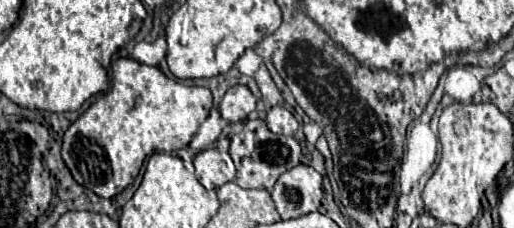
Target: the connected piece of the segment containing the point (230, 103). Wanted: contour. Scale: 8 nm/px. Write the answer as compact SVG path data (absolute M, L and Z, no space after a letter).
M235 85L227 89L219 105L219 113L227 123L237 123L247 119L251 111L255 111L255 97L245 85Z

